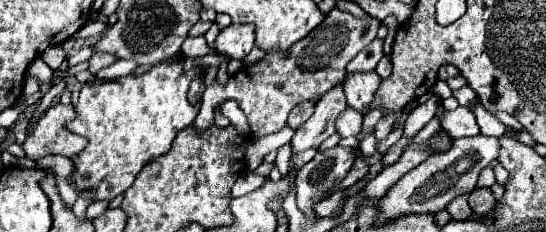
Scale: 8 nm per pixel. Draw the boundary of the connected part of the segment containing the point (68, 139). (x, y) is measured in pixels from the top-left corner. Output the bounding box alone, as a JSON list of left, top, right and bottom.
[23,104,87,162]

